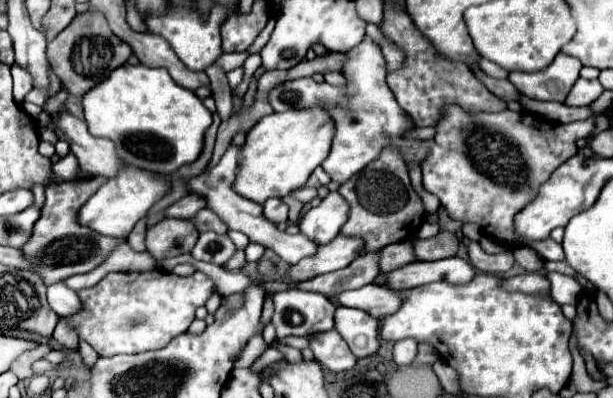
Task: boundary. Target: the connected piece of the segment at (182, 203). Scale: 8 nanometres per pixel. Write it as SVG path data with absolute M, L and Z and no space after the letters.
M192 193L192 195L182 197L182 199L176 201L174 205L170 205L170 207L164 211L164 217L190 219L190 217L194 217L194 213L198 213L200 207L204 207L204 205L202 205L202 197L194 197L194 193Z

